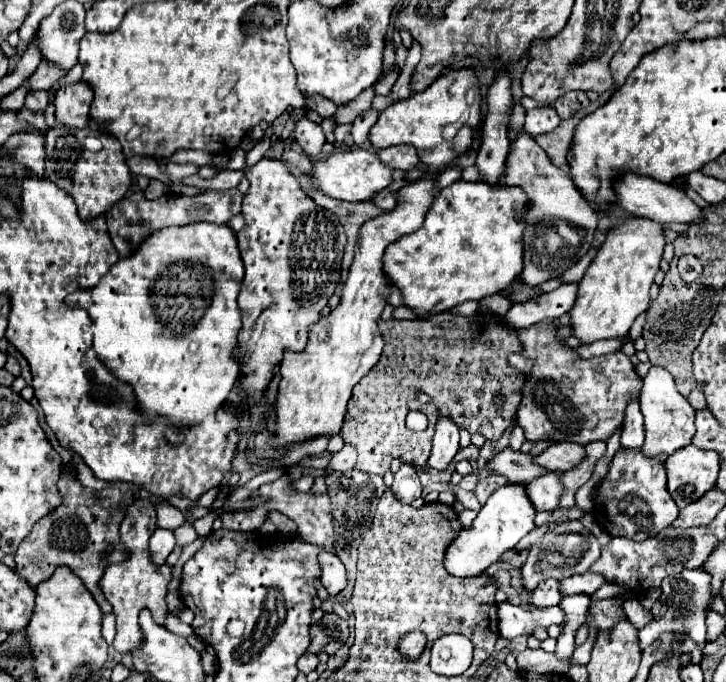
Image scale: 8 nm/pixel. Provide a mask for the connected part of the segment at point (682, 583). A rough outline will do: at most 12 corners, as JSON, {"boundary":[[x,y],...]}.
{"boundary":[[684,569],[662,581],[668,611],[638,631],[641,651],[662,633],[706,643],[710,575]]}

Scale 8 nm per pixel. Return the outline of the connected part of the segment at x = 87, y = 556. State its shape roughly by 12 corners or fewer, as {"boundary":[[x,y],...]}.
{"boundary":[[70,461],[62,505],[20,543],[16,571],[32,587],[70,567],[102,613],[108,563],[128,557],[118,527],[136,485],[86,489]]}

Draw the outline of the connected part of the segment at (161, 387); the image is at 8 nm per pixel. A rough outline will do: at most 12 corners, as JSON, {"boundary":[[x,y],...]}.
{"boundary":[[228,225],[154,231],[88,291],[148,421],[206,421],[240,365]]}

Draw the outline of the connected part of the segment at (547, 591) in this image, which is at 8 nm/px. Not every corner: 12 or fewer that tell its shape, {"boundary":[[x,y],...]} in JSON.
{"boundary":[[554,579],[540,581],[530,595],[536,609],[560,603],[558,583]]}

